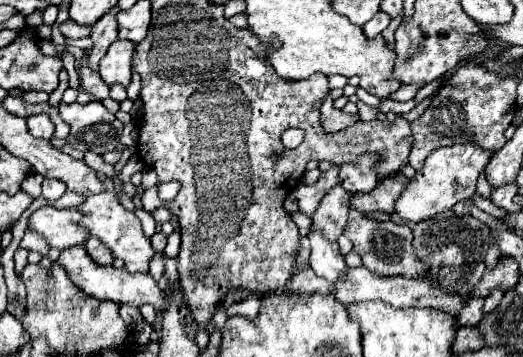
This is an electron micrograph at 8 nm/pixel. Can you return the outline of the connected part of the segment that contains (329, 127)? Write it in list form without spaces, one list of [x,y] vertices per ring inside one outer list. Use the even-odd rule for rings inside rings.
[[[328,95],[320,108],[321,124],[327,133],[342,130],[358,121],[357,115],[346,114],[333,107],[333,99]]]

